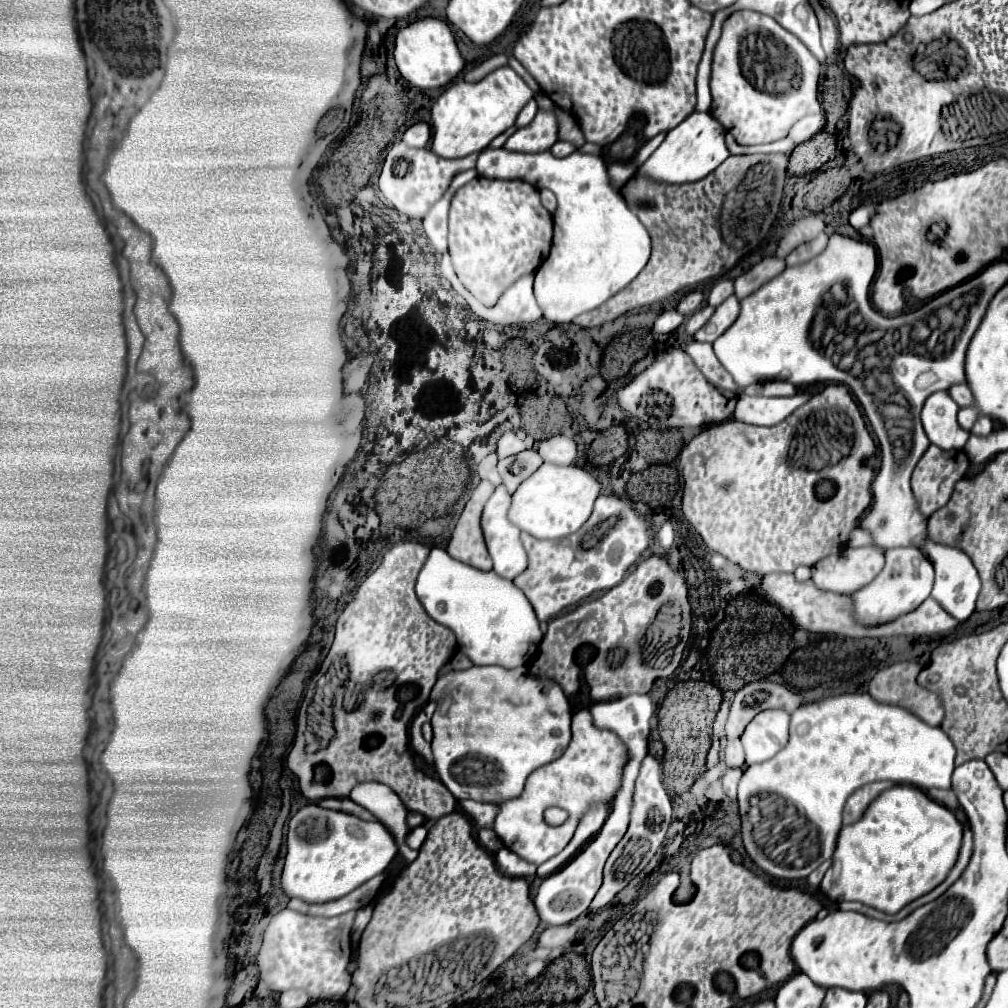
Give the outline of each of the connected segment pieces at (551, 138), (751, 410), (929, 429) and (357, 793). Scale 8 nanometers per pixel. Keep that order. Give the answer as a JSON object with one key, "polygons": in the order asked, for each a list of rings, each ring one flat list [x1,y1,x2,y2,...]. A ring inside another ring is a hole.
{"polygons":[[[538,111,538,115,534,117,534,121,530,125,516,129,516,133,512,133,506,139,504,149,540,153,540,151,550,149,556,143,556,135,558,135,556,117,548,111]],[[798,391,790,397,738,397,734,417,742,423,752,425,774,425,784,421,794,409,804,405,812,395]],[[936,391,926,399,920,419,930,443,942,449,962,449,966,445,970,433,958,425,958,409,946,391]],[[378,781,358,783,352,789,350,799,354,803,362,805,364,809,368,809,392,833,392,837,396,839,396,845,398,845,398,853,408,864,418,857,418,851,414,851,406,845,406,837,410,833,408,809,402,803,402,799,398,799,398,795,388,785,378,783]]]}

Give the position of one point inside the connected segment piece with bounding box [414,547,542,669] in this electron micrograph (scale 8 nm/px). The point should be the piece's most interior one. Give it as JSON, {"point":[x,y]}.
{"point":[494,623]}

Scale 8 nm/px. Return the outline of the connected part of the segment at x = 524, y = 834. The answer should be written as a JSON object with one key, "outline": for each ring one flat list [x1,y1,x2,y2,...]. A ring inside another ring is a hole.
{"outline":[[580,709,572,715,572,741,564,755,540,769,536,769,522,791,520,797,508,799,498,805,498,813,494,819,494,831,500,837,500,841,518,857,524,861,530,861,534,865,540,865,560,853,564,845,572,839,578,813,576,809,588,809,592,803,596,803,596,797,600,801,610,801,620,787,622,769,626,765,626,747,614,737,610,731,600,731,592,725,592,717,588,709],[548,807,560,807,568,809,570,817,558,825,552,827,544,821,544,811]]}

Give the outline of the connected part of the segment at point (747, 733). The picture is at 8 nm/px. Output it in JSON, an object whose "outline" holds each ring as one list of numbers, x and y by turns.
{"outline":[[782,709,758,713,742,733,746,765,772,759,788,741,788,723,790,715]]}

